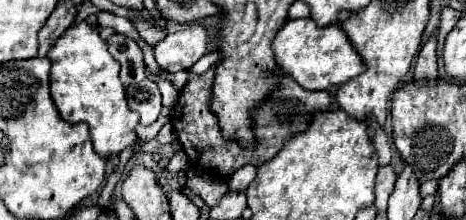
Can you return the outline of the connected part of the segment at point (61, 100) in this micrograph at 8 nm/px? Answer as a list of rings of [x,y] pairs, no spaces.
[[[87,22],[67,28],[53,44],[47,58],[51,60],[51,98],[61,118],[69,124],[85,122],[91,130],[95,152],[101,158],[107,160],[109,156],[117,156],[125,148],[137,144],[139,136],[135,128],[139,124],[139,116],[127,108],[125,88],[119,80],[119,64],[109,54],[99,30],[87,26]]]

